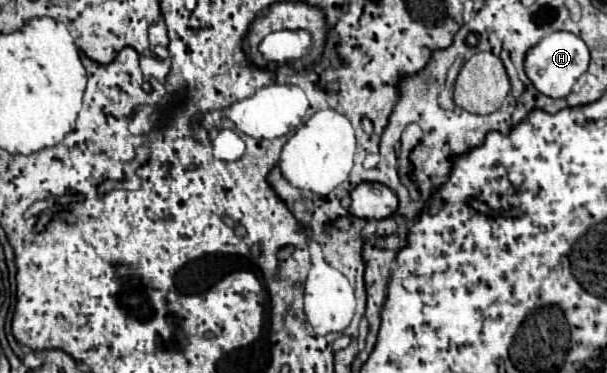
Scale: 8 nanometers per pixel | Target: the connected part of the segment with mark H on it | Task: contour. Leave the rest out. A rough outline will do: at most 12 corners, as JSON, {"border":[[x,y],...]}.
{"border":[[554,31],[526,51],[542,95],[562,99],[588,69],[580,37]]}

